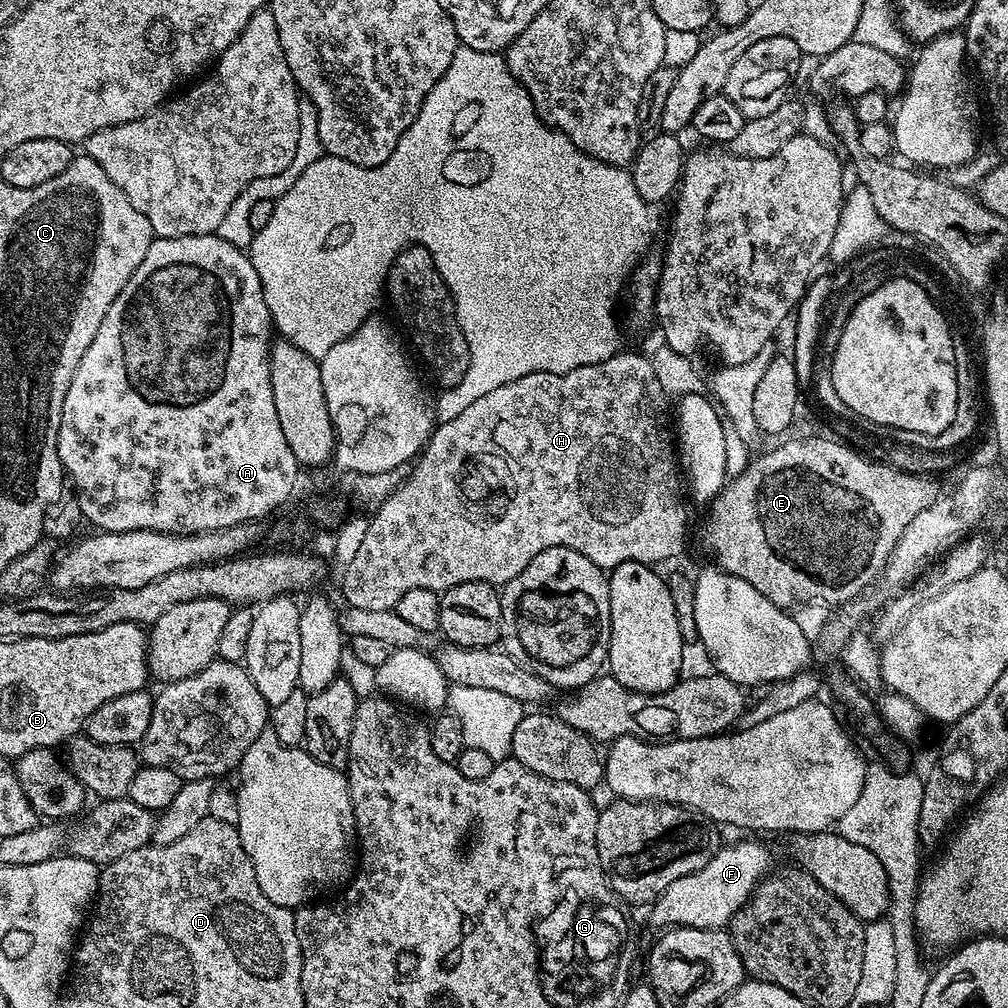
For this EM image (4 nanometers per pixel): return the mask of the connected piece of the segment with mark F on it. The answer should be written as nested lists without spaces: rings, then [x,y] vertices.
[[[748,838],[752,840],[740,840],[737,844],[725,843],[702,866],[702,870],[694,870],[694,874],[686,874],[686,878],[678,878],[678,882],[670,882],[666,890],[657,900],[652,901],[650,911],[652,911],[652,924],[656,930],[667,930],[669,928],[724,928],[731,925],[736,917],[736,912],[743,904],[752,897],[753,890],[757,884],[769,875],[773,867],[772,856],[768,853],[768,848],[764,844],[759,844],[759,839]]]

